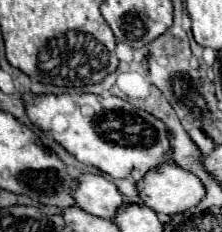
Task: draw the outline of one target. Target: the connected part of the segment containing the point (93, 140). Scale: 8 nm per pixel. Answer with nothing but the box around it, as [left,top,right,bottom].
[25,95,171,183]

